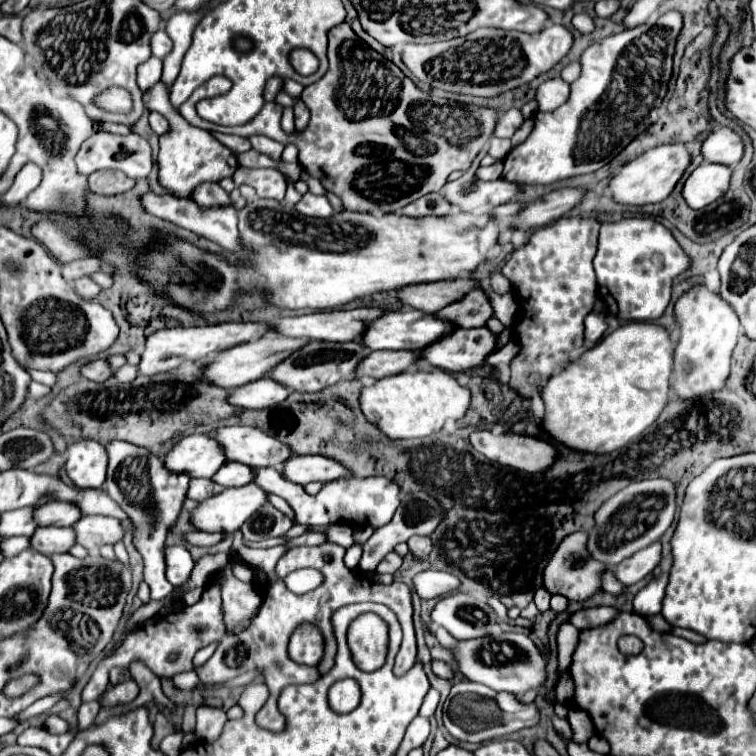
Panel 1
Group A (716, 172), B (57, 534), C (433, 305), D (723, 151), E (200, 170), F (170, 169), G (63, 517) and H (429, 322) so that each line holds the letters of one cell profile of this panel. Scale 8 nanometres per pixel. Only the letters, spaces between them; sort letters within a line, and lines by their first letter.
A
B
C
D
E F
G
H

